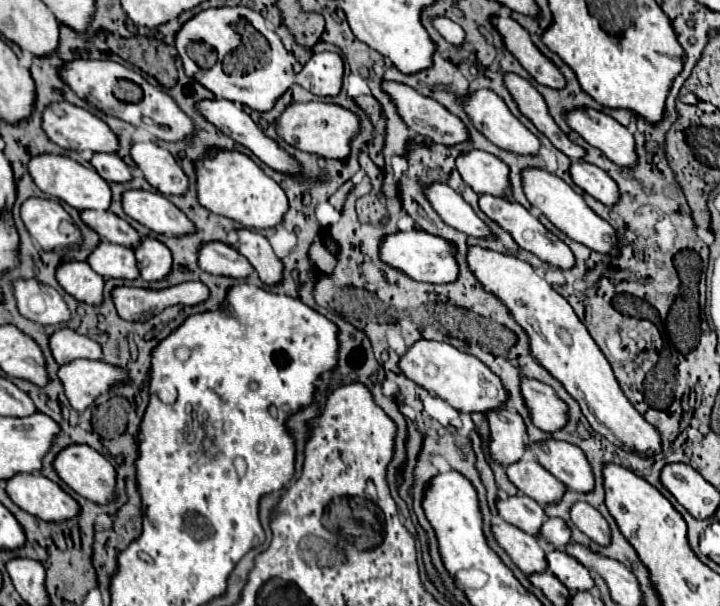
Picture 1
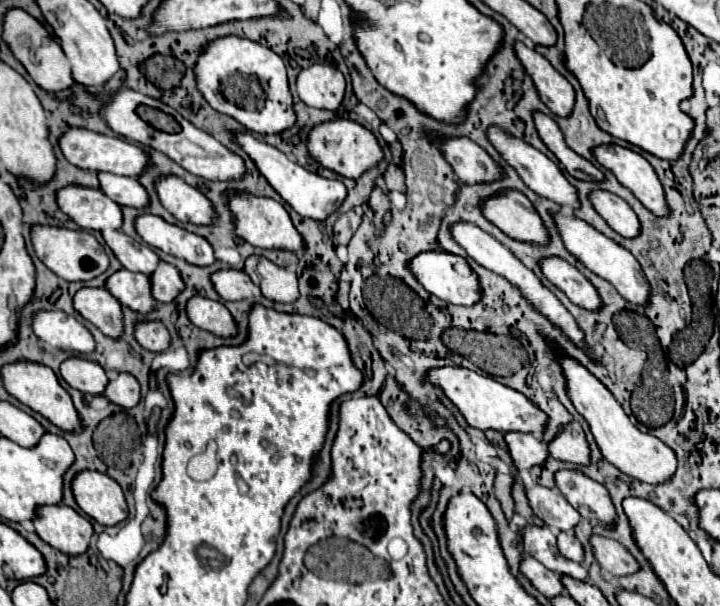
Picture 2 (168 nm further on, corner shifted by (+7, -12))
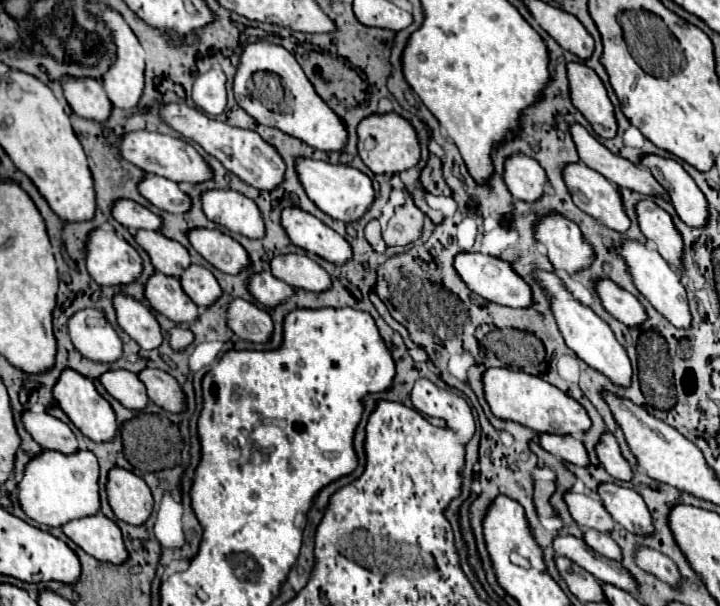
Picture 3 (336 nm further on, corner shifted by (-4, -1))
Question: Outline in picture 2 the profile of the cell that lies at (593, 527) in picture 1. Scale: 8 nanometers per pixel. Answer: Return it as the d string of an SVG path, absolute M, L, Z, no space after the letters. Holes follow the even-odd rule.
M592 536L590 542L602 570L612 576L630 576L640 570L640 562L620 542L604 536Z

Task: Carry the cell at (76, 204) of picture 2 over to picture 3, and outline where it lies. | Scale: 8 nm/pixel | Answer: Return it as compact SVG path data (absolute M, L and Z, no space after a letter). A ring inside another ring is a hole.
M117 199L111 205L111 215L117 223L129 229L151 229L157 231L161 227L161 219L153 215L147 207L131 201L131 199Z

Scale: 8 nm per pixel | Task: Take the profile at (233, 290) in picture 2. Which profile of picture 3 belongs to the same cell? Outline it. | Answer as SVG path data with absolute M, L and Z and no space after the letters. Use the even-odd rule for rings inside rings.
M249 271L247 289L263 305L277 305L293 293L293 289L287 283L273 277L269 271Z

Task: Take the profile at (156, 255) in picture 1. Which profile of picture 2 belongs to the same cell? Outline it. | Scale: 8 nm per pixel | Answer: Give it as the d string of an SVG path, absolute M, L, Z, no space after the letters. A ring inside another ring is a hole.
M160 262L152 274L152 294L158 302L172 302L184 290L184 286L186 284L180 276L180 270L172 264Z

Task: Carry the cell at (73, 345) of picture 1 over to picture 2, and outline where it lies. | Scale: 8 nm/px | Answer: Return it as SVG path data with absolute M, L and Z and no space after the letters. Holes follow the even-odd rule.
M68 358L62 368L62 378L76 390L84 392L86 396L102 396L104 388L108 386L108 376L104 368L96 362L88 362L82 358Z

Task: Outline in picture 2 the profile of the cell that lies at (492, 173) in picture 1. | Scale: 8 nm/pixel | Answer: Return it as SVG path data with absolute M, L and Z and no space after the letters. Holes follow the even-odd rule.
M508 190L500 196L486 198L482 212L492 224L518 242L546 246L550 240L540 214L522 192Z

